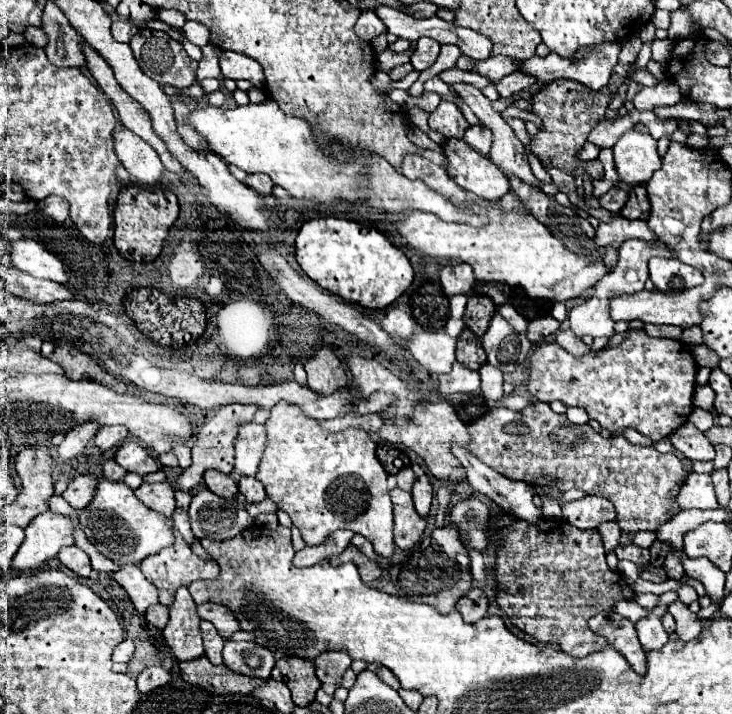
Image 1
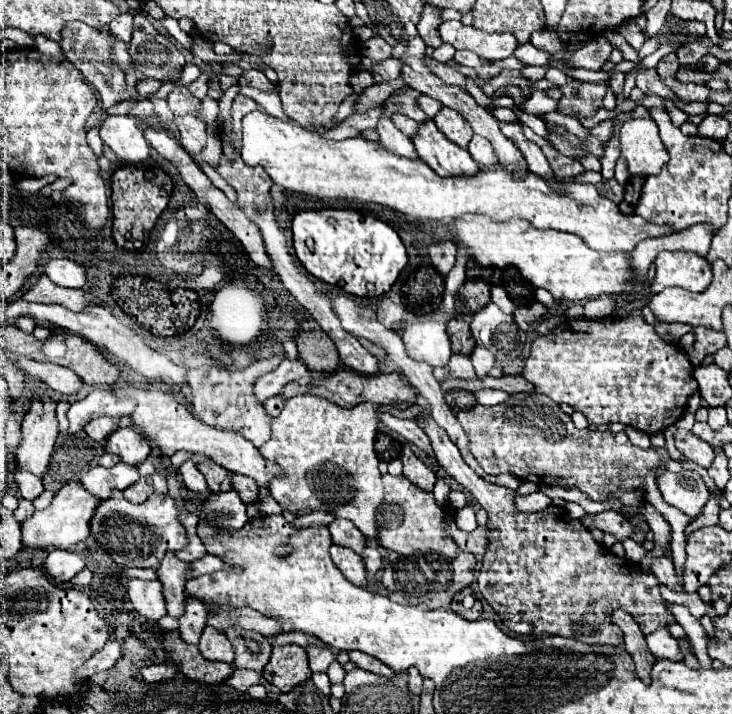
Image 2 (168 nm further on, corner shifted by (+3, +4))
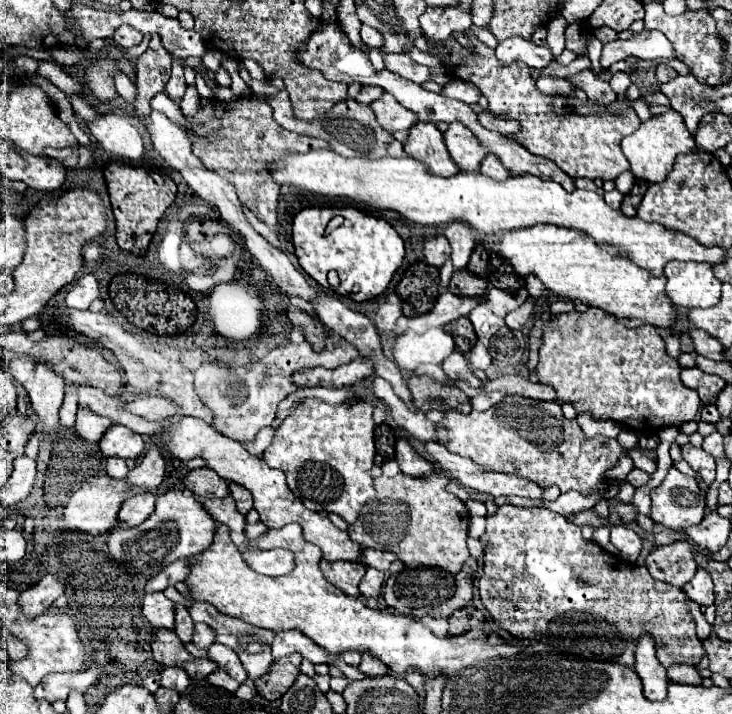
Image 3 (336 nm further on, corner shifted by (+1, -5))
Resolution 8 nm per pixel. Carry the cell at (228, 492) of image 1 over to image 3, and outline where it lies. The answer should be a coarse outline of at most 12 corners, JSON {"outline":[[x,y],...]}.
{"outline":[[211,468],[187,472],[185,486],[201,498],[227,498],[229,484]]}

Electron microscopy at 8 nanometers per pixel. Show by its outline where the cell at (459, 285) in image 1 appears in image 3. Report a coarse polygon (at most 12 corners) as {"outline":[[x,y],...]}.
{"outline":[[445,236],[425,242],[425,260],[441,268],[451,258]]}

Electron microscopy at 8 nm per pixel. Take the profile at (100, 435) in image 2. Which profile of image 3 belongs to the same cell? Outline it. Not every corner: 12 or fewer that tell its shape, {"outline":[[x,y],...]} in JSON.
{"outline":[[85,408],[77,412],[75,432],[101,442],[113,422]]}

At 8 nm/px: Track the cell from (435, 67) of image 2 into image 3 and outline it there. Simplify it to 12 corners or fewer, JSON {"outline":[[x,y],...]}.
{"outline":[[383,54],[387,70],[411,82],[431,80],[431,68],[407,54]]}

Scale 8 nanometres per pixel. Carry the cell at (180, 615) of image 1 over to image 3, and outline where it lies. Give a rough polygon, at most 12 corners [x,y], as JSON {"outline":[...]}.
{"outline":[[195,624],[193,644],[209,648],[215,642],[207,624]]}

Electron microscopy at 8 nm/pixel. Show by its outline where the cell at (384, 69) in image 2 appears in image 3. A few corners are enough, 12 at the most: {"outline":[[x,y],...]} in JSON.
{"outline":[[363,86],[355,100],[371,104],[385,92],[377,86]]}

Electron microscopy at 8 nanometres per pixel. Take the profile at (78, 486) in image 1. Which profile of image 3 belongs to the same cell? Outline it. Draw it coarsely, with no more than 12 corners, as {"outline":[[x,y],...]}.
{"outline":[[157,446],[127,474],[129,488],[155,490],[165,476]]}

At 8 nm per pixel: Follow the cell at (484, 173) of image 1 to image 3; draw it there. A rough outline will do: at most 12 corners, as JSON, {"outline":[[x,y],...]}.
{"outline":[[431,122],[409,130],[403,150],[435,176],[455,176],[443,134]]}

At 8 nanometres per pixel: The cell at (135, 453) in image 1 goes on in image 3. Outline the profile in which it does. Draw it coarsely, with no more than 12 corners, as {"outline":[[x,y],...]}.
{"outline":[[113,424],[99,448],[105,456],[137,460],[143,436]]}

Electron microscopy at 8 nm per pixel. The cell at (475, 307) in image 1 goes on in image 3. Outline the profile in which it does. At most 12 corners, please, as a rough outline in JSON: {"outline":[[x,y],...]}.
{"outline":[[467,270],[451,278],[461,296],[485,296],[487,280]]}

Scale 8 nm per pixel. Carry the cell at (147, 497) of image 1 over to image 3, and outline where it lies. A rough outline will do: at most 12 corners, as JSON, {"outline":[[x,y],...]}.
{"outline":[[141,492],[119,510],[119,520],[141,524],[155,506],[153,492]]}

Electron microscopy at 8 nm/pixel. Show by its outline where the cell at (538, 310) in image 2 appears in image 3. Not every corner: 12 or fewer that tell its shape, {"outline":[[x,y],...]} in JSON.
{"outline":[[527,298],[523,306],[507,314],[511,330],[523,330],[535,310],[535,300]]}

